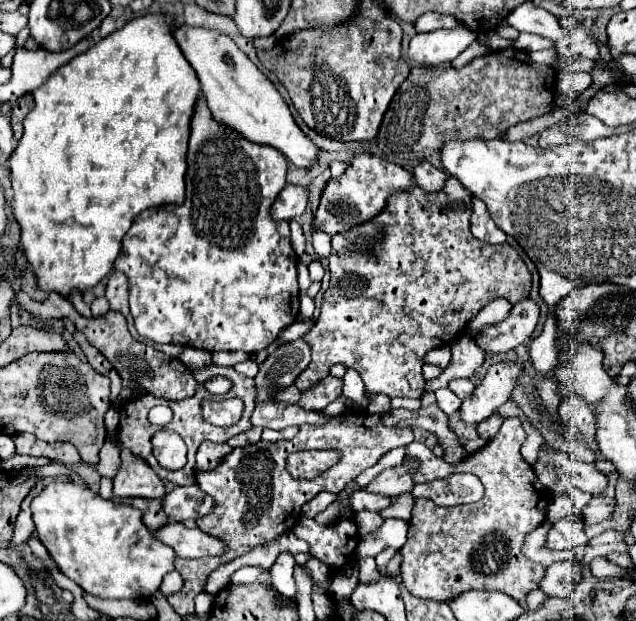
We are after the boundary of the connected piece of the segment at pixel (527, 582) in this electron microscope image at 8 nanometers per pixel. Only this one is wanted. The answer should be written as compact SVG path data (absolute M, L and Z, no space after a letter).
M507 418L499 430L499 434L485 444L481 450L469 454L465 460L459 464L445 464L443 458L437 458L425 444L421 442L411 442L405 446L405 460L417 462L417 470L413 472L413 482L415 484L425 483L437 479L445 479L453 473L471 473L481 480L485 486L485 496L479 502L473 504L463 504L463 506L453 506L453 508L443 508L437 506L435 502L427 498L417 498L413 516L409 520L409 534L405 546L399 550L401 552L401 584L417 598L421 600L435 600L435 602L451 602L459 594L467 590L497 590L505 592L517 602L523 602L531 590L537 588L541 582L545 568L541 564L535 564L527 560L521 554L521 546L525 536L535 530L543 520L545 520L545 508L547 508L547 498L545 486L537 480L533 468L521 458L519 448L525 442L525 432L521 428L519 418Z

